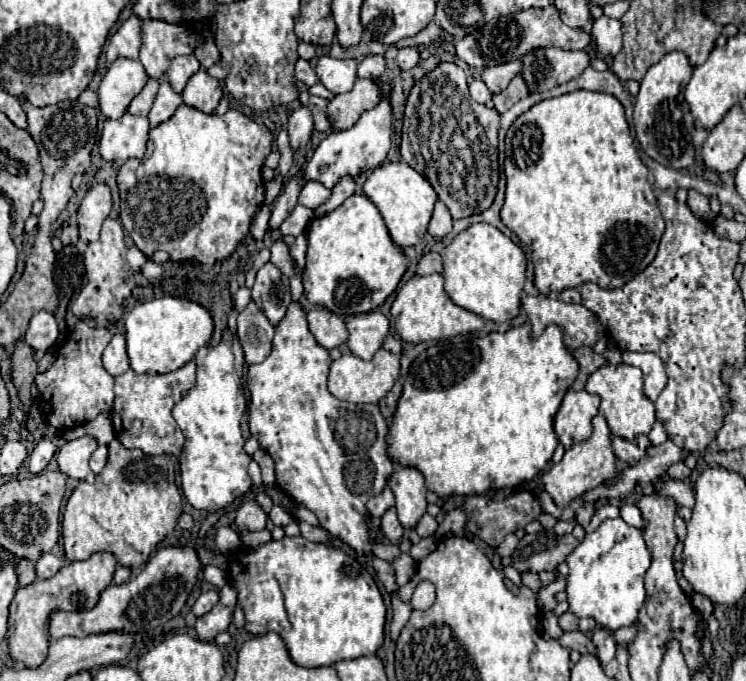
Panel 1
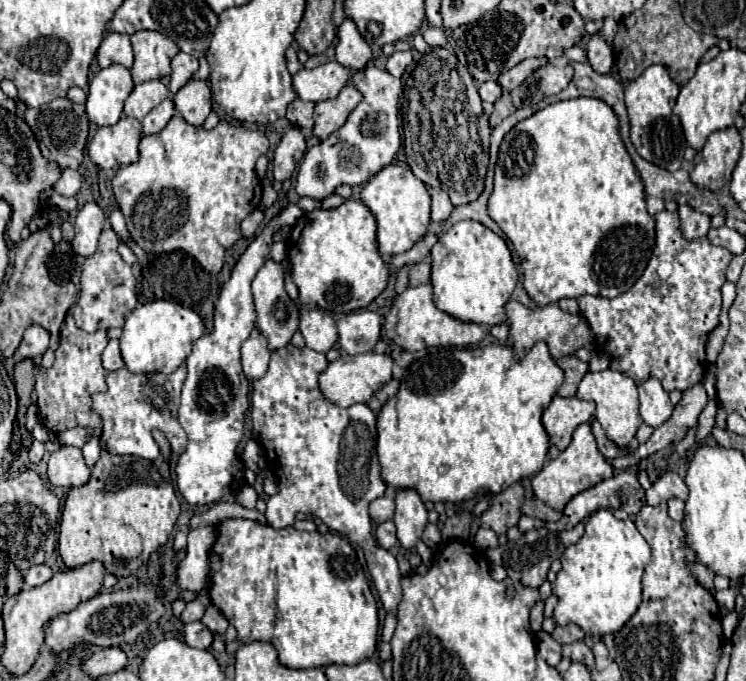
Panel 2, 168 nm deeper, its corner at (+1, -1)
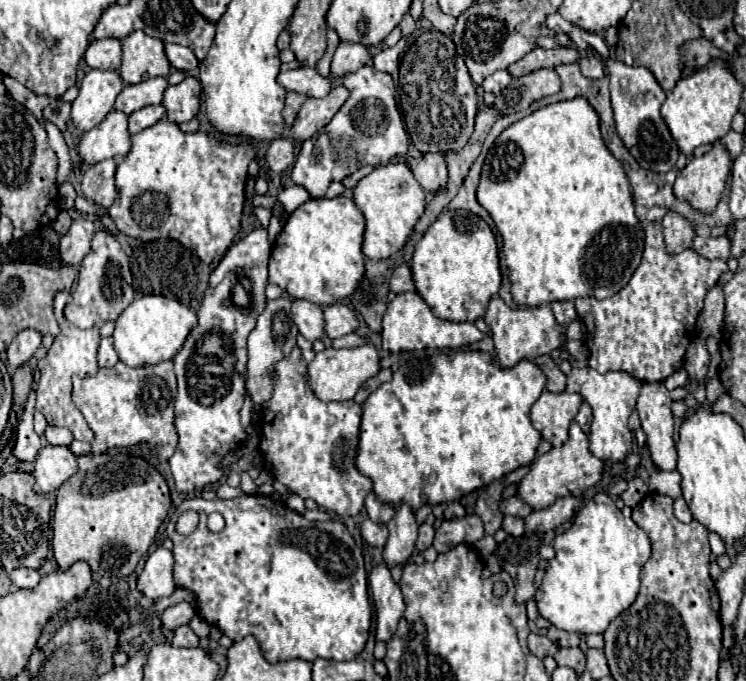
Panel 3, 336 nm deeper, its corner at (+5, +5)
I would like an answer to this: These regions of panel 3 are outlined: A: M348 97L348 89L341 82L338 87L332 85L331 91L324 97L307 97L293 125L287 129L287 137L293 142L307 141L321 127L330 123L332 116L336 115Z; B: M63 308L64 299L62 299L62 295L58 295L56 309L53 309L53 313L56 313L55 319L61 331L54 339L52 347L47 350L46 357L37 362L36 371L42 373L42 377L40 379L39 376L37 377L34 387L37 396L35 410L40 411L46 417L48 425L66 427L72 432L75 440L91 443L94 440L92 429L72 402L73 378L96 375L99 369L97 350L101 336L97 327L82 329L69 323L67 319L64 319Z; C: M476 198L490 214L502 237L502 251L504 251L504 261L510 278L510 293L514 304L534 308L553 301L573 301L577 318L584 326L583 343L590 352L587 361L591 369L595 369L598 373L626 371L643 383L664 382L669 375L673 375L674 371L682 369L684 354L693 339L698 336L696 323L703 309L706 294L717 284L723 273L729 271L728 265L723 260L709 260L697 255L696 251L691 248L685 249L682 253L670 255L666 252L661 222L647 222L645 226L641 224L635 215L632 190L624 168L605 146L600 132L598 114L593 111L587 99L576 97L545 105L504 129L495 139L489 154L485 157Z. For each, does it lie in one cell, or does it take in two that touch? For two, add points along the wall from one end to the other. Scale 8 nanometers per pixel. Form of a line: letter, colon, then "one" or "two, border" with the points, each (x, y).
A: one
B: one
C: two, border (643, 226), (643, 251), (627, 283), (614, 294), (604, 298), (583, 296), (572, 300)

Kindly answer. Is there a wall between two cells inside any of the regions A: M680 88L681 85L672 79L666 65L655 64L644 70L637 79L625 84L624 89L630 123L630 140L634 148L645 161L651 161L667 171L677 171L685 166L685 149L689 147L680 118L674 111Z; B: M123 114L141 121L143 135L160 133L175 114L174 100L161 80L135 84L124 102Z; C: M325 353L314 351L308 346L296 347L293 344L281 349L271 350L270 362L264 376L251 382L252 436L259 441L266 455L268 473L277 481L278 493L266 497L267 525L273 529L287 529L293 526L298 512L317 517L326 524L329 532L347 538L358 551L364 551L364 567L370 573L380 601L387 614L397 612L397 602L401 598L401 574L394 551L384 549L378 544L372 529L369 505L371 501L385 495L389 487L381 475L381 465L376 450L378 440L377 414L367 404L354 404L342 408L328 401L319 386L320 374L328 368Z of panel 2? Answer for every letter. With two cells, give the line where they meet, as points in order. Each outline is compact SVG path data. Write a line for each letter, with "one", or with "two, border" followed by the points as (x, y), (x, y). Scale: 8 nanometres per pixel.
A: one
B: two, border (169, 97), (164, 98), (154, 106), (141, 121)
C: one

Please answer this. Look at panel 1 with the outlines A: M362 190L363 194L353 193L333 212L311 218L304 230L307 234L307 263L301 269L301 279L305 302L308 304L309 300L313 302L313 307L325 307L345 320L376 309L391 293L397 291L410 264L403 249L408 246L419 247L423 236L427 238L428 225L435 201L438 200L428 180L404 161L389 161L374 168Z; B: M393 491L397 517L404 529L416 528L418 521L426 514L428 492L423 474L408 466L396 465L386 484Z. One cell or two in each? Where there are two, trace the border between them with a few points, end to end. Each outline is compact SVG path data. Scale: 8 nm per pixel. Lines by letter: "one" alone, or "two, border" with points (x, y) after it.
A: two, border (363, 192), (378, 210), (390, 239), (402, 249)
B: one

